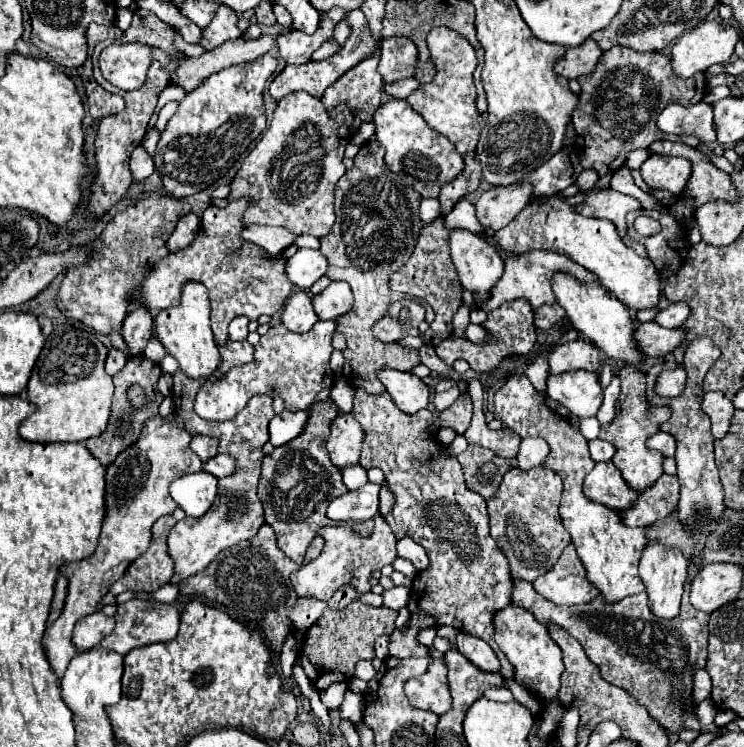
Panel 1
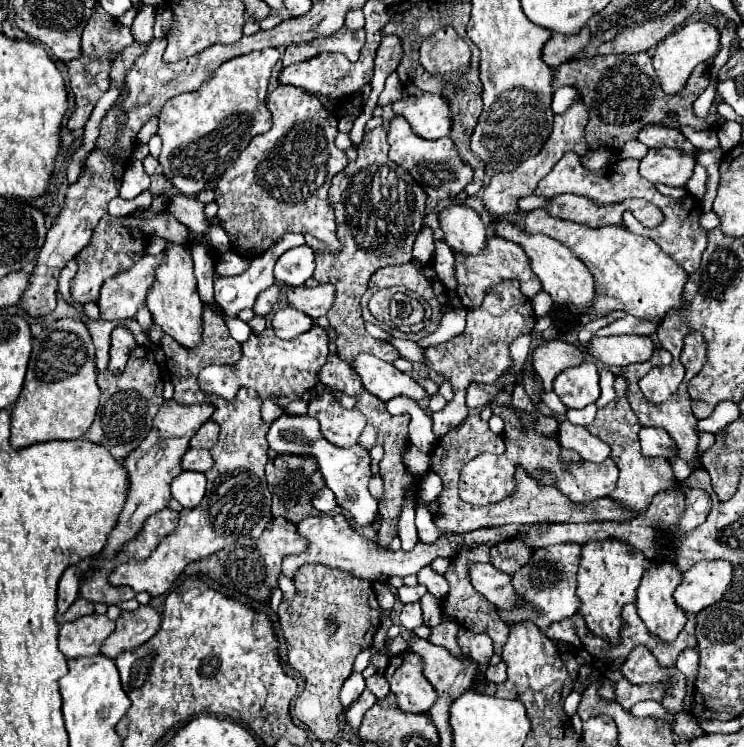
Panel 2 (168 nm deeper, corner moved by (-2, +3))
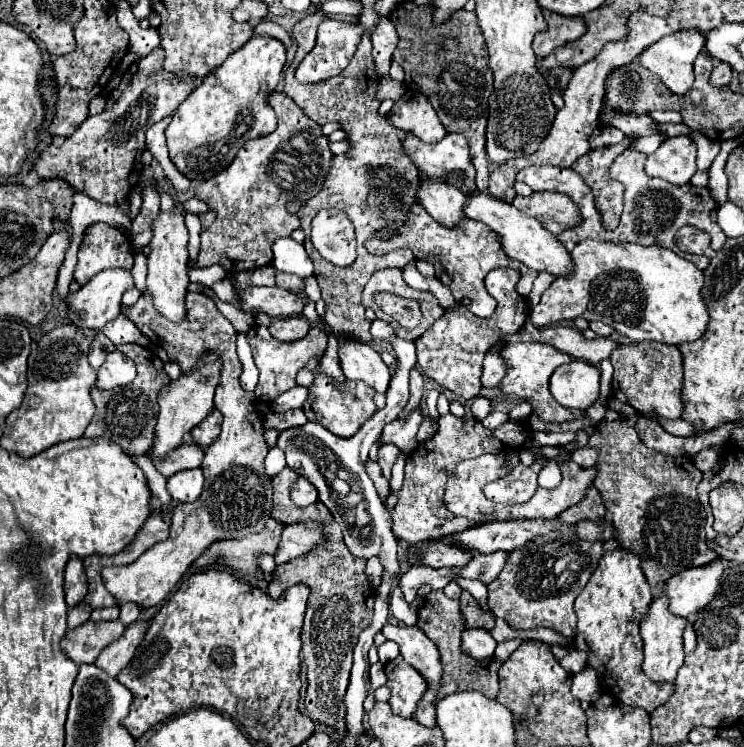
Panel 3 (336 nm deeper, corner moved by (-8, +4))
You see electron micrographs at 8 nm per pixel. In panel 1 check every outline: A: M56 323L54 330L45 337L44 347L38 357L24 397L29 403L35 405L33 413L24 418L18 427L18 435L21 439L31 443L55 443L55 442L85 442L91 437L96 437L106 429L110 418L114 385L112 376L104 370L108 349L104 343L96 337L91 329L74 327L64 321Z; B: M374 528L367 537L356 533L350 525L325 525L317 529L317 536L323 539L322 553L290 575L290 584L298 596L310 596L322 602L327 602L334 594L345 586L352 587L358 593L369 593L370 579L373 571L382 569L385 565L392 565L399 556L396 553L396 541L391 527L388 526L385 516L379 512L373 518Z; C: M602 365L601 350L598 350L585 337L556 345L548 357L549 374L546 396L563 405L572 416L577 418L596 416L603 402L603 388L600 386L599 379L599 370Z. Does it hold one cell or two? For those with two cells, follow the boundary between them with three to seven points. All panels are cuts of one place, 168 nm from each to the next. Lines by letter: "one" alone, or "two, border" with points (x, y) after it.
A: one
B: one
C: two, border (598, 372), (575, 369), (549, 374)

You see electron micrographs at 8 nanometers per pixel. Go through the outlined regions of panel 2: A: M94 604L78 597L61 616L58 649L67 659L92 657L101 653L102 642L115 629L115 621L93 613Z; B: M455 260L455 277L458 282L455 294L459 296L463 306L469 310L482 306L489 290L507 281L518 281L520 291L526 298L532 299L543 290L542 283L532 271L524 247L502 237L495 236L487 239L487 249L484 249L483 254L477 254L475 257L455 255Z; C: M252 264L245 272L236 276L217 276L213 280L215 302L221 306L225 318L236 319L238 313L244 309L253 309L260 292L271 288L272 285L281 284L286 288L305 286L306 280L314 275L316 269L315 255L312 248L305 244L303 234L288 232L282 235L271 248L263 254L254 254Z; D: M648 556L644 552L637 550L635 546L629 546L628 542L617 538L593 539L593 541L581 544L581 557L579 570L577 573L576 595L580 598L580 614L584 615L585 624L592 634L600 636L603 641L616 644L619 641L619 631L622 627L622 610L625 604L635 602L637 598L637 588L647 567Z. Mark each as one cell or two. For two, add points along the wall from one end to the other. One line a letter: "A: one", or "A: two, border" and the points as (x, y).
A: two, border (92, 613), (82, 614), (71, 620), (60, 622)
B: one
C: two, border (304, 243), (287, 249), (276, 260), (272, 268), (273, 278), (276, 283)
D: one

